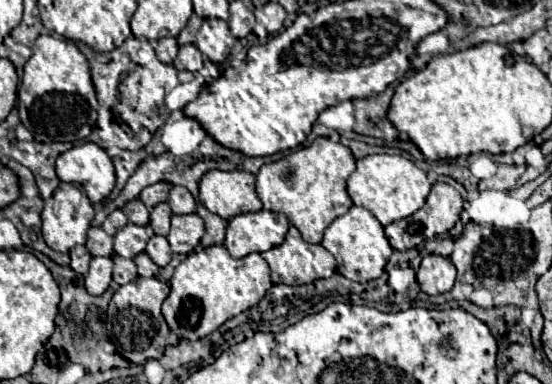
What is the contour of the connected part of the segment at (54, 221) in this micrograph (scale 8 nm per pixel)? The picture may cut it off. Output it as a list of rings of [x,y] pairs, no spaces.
[[[86,195],[78,207],[56,207],[52,199],[42,211],[42,237],[54,251],[68,253],[72,247],[86,243],[86,231],[92,217],[94,209]]]

